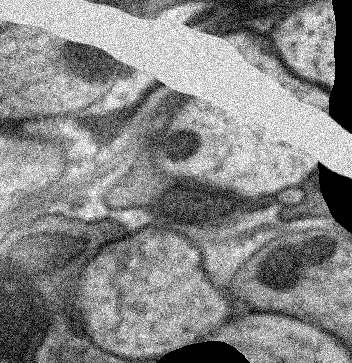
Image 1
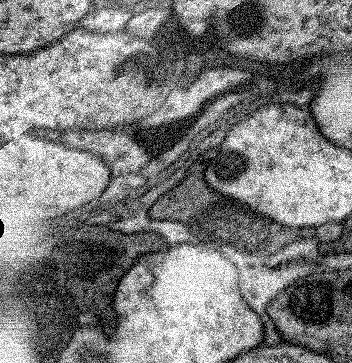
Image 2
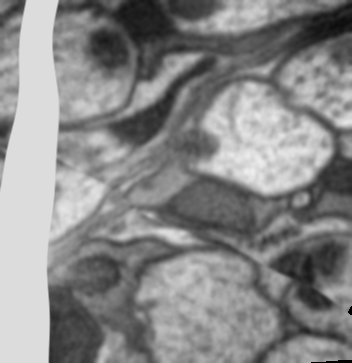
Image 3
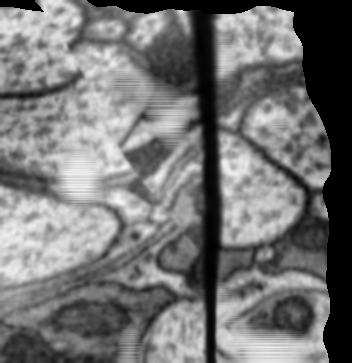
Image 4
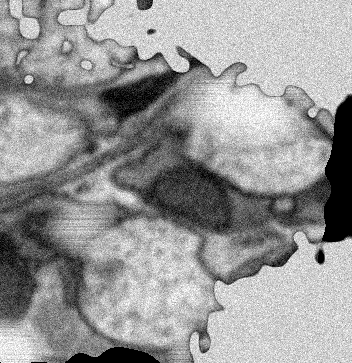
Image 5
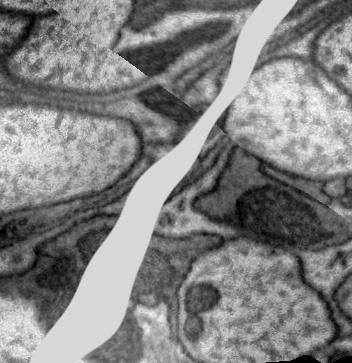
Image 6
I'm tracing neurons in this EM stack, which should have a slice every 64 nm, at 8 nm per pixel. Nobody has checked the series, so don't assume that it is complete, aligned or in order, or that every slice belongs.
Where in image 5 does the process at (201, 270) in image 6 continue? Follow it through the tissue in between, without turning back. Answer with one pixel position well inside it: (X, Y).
(143, 285)

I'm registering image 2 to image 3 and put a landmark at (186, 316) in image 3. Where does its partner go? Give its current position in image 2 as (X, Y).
(163, 310)

